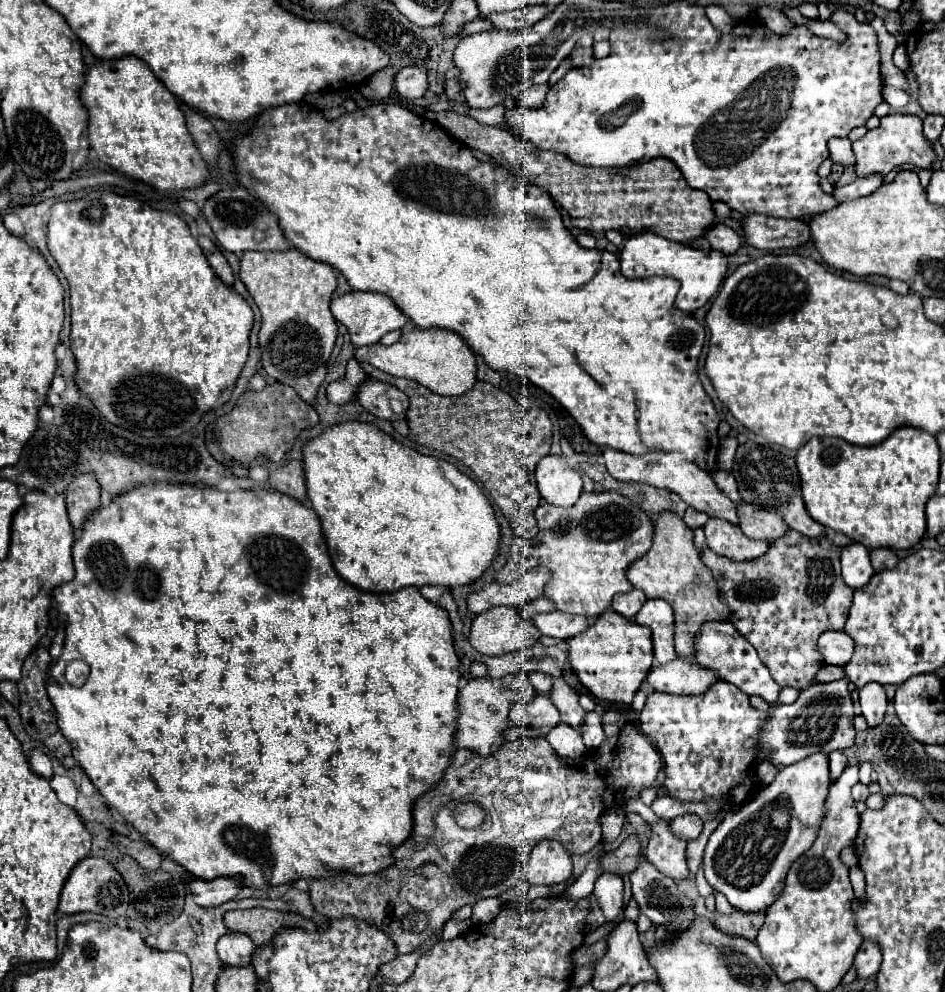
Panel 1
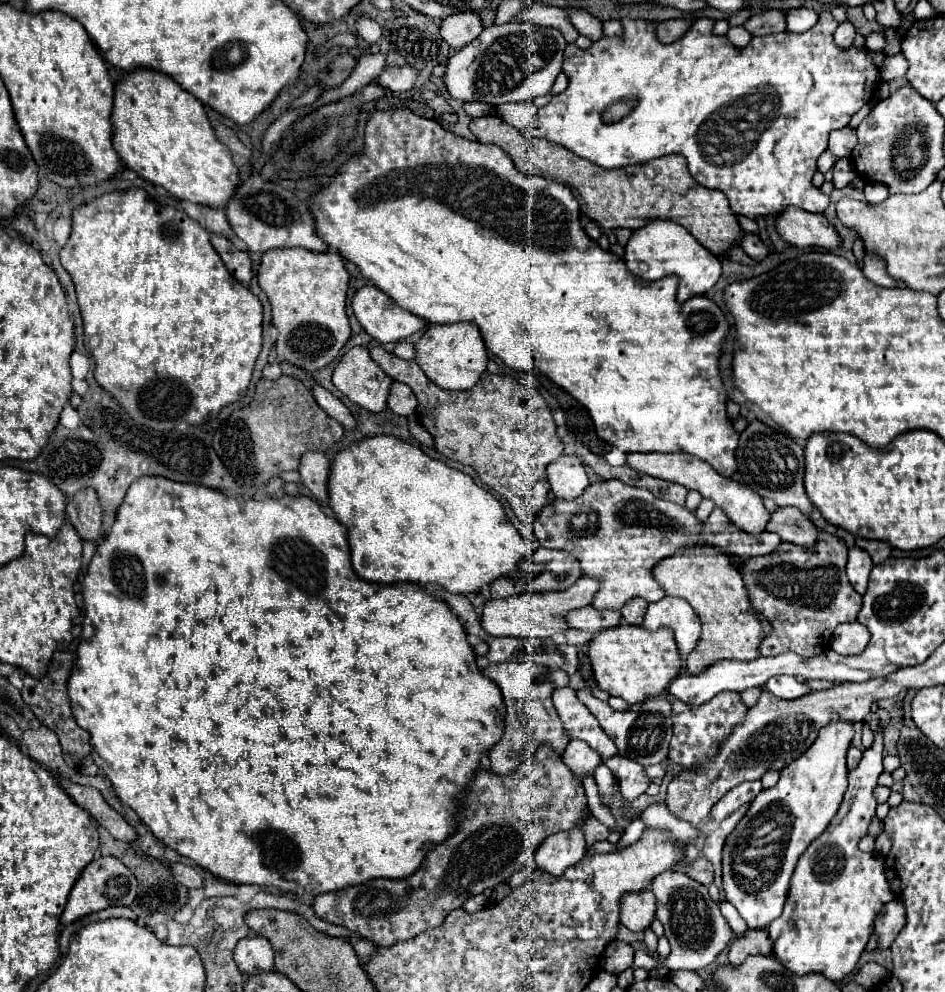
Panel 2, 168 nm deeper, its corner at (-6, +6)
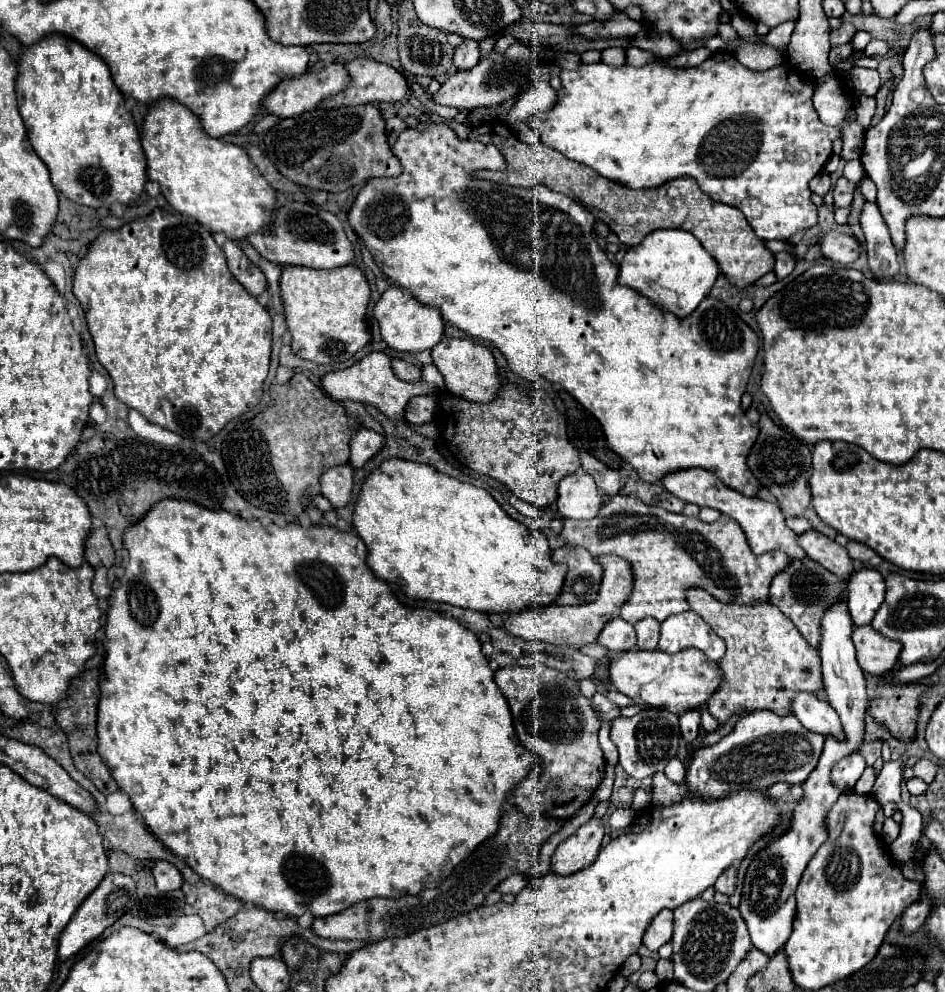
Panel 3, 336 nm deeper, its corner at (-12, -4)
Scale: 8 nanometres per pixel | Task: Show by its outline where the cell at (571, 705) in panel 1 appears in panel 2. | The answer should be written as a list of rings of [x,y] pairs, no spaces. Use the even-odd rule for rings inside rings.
[[[579,690],[577,696],[599,720],[605,734],[617,744],[619,756],[625,756],[641,766],[653,766],[653,764],[661,764],[663,760],[667,760],[669,740],[673,736],[673,718],[671,718],[673,706],[669,704],[669,700],[665,700],[665,696],[655,698],[655,700],[645,700],[639,710],[625,710],[625,712],[613,710],[609,702],[597,700],[587,690]]]

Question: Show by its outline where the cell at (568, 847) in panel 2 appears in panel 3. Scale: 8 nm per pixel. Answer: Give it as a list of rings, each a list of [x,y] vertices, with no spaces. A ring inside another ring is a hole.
[[[591,818],[573,836],[557,846],[551,858],[551,870],[559,876],[569,876],[587,868],[599,854],[603,834],[605,828],[601,818]]]

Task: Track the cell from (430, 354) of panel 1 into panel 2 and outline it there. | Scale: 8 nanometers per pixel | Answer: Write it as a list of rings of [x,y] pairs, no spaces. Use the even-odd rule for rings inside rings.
[[[457,322],[447,326],[431,324],[423,338],[415,342],[415,362],[423,368],[429,380],[439,384],[445,390],[469,390],[477,384],[481,374],[487,368],[487,350],[477,326],[469,322]]]

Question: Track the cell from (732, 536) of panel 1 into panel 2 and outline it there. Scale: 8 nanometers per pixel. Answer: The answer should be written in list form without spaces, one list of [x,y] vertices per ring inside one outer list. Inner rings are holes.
[[[619,480],[589,484],[579,498],[569,500],[569,502],[567,500],[549,502],[541,510],[541,516],[535,520],[533,530],[543,548],[555,548],[555,550],[565,550],[565,552],[573,554],[581,562],[581,570],[585,576],[599,578],[601,588],[593,598],[593,606],[601,608],[601,610],[605,610],[605,608],[621,610],[623,604],[635,596],[645,598],[647,602],[661,600],[665,596],[665,590],[653,578],[653,568],[659,560],[669,558],[669,556],[677,554],[679,550],[683,550],[683,546],[713,546],[713,548],[719,548],[721,554],[735,556],[739,560],[747,560],[747,558],[771,554],[781,542],[781,538],[773,532],[763,532],[763,534],[753,536],[753,534],[739,530],[721,508],[715,508],[705,522],[699,522],[695,512],[689,512],[689,510],[683,512],[683,506],[667,502],[667,500],[659,500],[649,490],[635,488],[635,486],[623,484]]]

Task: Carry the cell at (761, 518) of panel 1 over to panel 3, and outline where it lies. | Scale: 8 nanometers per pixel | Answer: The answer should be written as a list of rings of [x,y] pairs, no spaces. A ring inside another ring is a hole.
[[[807,530],[797,536],[797,544],[803,546],[805,554],[825,566],[827,570],[835,572],[839,578],[849,578],[853,572],[851,558],[845,548],[841,548],[835,540],[827,538],[817,530]]]

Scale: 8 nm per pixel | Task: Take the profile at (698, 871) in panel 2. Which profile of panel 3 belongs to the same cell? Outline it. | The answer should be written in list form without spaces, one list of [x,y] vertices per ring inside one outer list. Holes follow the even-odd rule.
[[[727,868],[727,870],[715,880],[713,888],[715,888],[717,892],[723,892],[723,894],[731,896],[731,894],[733,894],[733,888],[735,888],[735,878],[737,878],[735,868]]]

